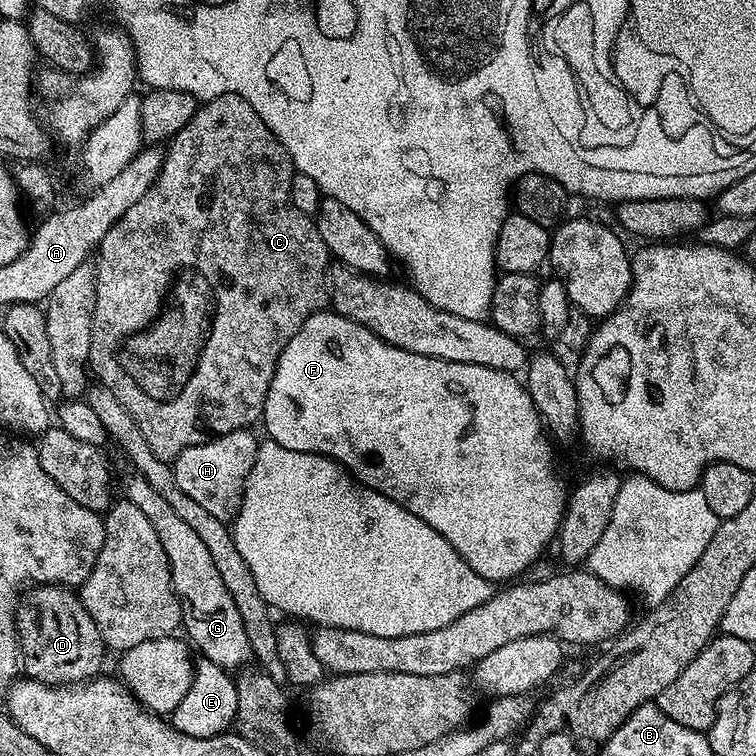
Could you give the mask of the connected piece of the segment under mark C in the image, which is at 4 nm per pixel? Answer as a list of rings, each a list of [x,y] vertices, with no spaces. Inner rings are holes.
[[[226,94],[213,100],[203,101],[197,107],[194,118],[190,118],[190,122],[186,122],[186,126],[182,126],[180,133],[172,137],[167,145],[164,153],[164,165],[158,174],[158,178],[150,186],[150,190],[146,190],[146,194],[142,194],[142,198],[138,198],[138,202],[134,202],[134,206],[130,206],[130,210],[126,210],[126,214],[122,214],[122,218],[118,218],[118,222],[114,222],[114,226],[110,226],[110,230],[100,240],[98,245],[100,257],[94,260],[97,300],[94,302],[93,330],[90,338],[88,362],[91,371],[93,373],[96,371],[95,379],[110,390],[114,390],[114,398],[118,398],[118,402],[122,402],[122,406],[126,406],[126,410],[130,410],[134,422],[138,422],[138,430],[142,430],[142,434],[146,434],[146,442],[150,442],[150,450],[154,450],[154,454],[158,454],[158,458],[171,462],[176,459],[178,454],[182,454],[182,450],[186,450],[190,446],[198,446],[214,436],[251,429],[252,423],[255,420],[257,423],[263,417],[266,394],[270,390],[270,382],[274,378],[276,363],[286,346],[286,342],[290,342],[290,338],[294,338],[294,334],[298,334],[298,330],[302,326],[302,322],[306,322],[306,318],[310,318],[315,312],[323,312],[329,307],[330,263],[328,264],[328,260],[330,261],[330,253],[326,242],[322,242],[322,234],[318,234],[315,219],[302,214],[302,210],[298,210],[298,206],[294,206],[294,202],[290,202],[290,182],[293,175],[292,159],[286,150],[286,146],[282,146],[282,142],[278,142],[278,138],[272,133],[270,126],[266,126],[266,122],[262,122],[262,118],[258,118],[258,110],[254,110],[254,106],[250,106],[250,102],[246,102],[246,98]]]

